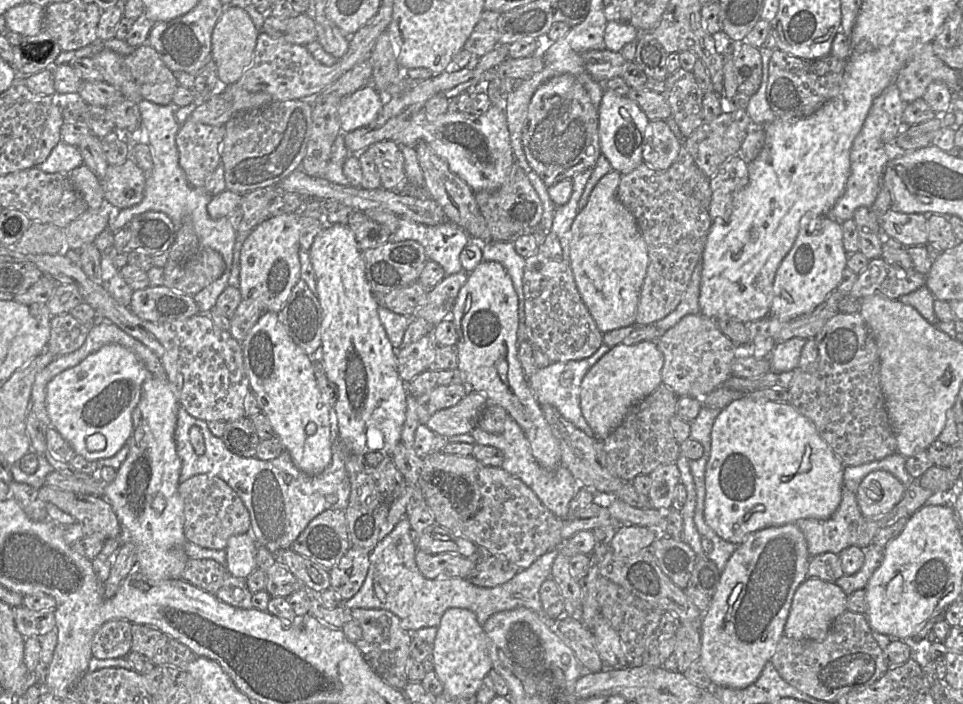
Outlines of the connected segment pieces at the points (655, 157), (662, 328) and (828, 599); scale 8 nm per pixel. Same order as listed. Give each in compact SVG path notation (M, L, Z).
M650 120L642 148L643 162L656 170L666 170L677 158L681 146L682 141L675 136L665 120Z
M699 261L692 273L689 285L678 306L666 317L654 323L660 332L664 333L675 324L677 324L686 315L700 313L699 292L701 274L702 262Z
M808 577L794 593L784 635L796 640L823 641L833 621L847 610L847 596L835 582Z

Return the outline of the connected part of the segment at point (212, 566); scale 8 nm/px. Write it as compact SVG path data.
M189 558L181 579L215 595L224 583L228 571L213 559Z

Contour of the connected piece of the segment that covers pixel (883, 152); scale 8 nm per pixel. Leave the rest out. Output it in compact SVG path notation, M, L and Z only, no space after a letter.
M895 82L891 83L873 101L870 111L864 124L854 139L850 151L850 174L846 183L843 195L830 209L828 217L844 222L852 219L854 212L859 207L869 207L873 205L882 185L882 177L887 163L903 153L897 146L896 139L905 124L903 122L903 112L905 105L900 96L900 91Z

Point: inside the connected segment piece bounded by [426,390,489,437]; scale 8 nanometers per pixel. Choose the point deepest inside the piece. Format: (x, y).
(462, 418)

